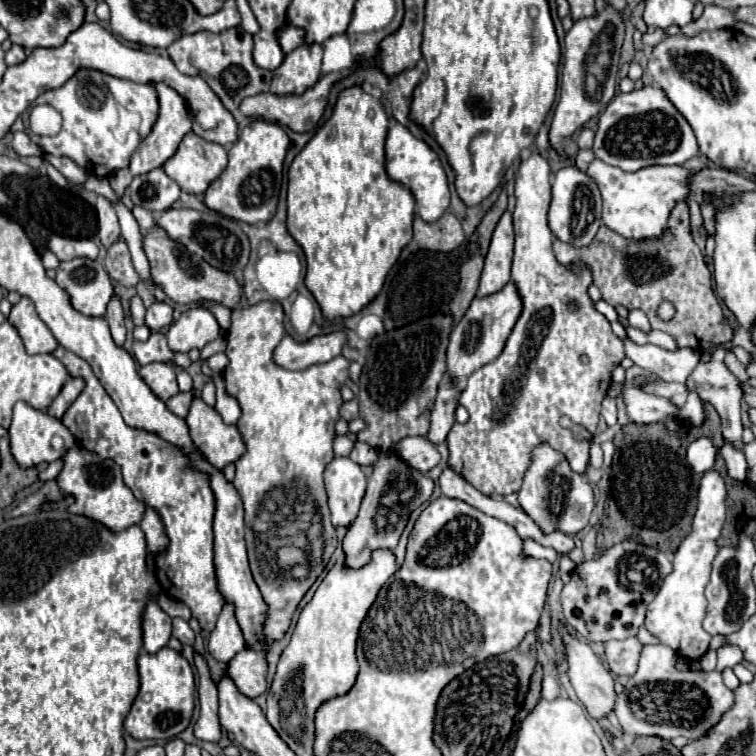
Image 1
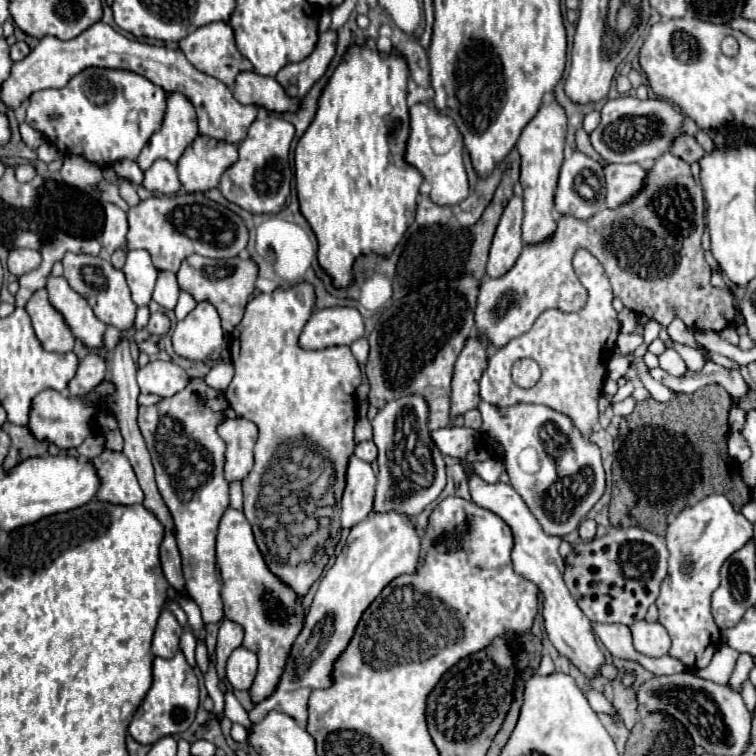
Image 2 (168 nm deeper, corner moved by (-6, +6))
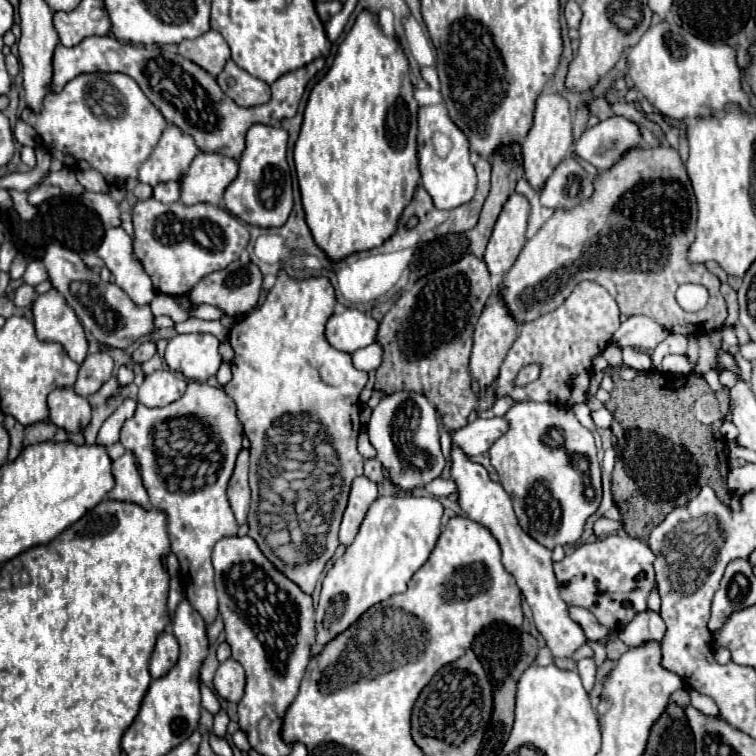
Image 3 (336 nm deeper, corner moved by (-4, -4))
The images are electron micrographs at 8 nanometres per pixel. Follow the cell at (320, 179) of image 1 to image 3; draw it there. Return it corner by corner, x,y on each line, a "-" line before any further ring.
363,11
353,29
349,31
349,35
345,37
345,41
339,45
337,57
329,69
329,73
313,87
309,101
307,101
307,109
305,109
305,121
299,133
299,139
295,143
295,169
297,169
297,179
299,179
299,189
301,189
301,203
303,203
303,211
305,211
305,221
313,233
315,243
323,249
323,253
331,259
331,261
341,261
353,253
359,251
369,251
373,247
383,245
389,237
393,237
397,233
397,225
401,219
403,209
411,203
415,187
421,179
419,169
417,169
417,101
413,99
413,85
411,85
411,77
409,77
409,61
401,49
401,45
397,43
395,37
385,37
377,25
377,17
371,15
369,11

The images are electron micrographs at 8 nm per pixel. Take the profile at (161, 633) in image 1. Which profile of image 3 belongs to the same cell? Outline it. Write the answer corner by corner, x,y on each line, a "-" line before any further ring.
163,631
157,637
151,661
149,661
149,673
153,679
165,675
179,659
179,643
171,631

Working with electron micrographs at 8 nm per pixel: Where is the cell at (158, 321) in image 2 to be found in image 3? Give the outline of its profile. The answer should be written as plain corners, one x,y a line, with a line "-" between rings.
143,341
137,349
135,349
135,353
133,353
133,361
139,361
139,363
143,363
143,361
147,361
147,359
151,359
153,355
155,355
155,351
157,351
157,343
155,341

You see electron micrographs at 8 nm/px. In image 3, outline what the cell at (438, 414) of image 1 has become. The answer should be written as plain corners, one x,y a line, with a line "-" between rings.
493,295
473,331
473,351
471,351
471,359
469,359
473,393
481,393
485,387
493,385
493,379
497,377
497,371
499,371
509,347
517,339
517,333
519,333
517,321
509,315
509,311
505,311
505,303
501,303
501,299
497,295

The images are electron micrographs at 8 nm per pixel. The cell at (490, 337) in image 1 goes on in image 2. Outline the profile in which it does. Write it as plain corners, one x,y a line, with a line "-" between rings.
663,153
663,157
657,157
653,165
647,169
647,185
643,185
643,189
635,193
635,197
631,197
627,205
619,205
619,209
603,209
595,213
595,217
589,217
587,221
559,215
557,229
547,241
525,245
517,263
505,275
497,279
485,279
481,285
481,295
477,299
475,311
477,333
489,339
491,347
503,347
507,345
507,341
531,329
535,319
545,309
551,307
557,307
561,311
581,309
585,305
587,293
579,283
571,263
577,249
587,249
589,253
597,255
613,285
615,297
619,297
623,305
635,311
637,315
645,315
653,321
659,321
661,325
669,325
675,317
679,317
687,327
693,327
695,331
721,331
729,327
737,315
735,301
731,293
721,291
709,283
711,267
707,269
705,251
701,247
701,237
705,229
703,209
705,209
703,189
693,179
689,163
671,153

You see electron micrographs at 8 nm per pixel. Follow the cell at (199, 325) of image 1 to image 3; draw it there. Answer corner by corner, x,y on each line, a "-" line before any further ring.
211,333
175,335
167,345
165,363
171,371
181,371
187,379
207,381
221,365
217,347
219,339

